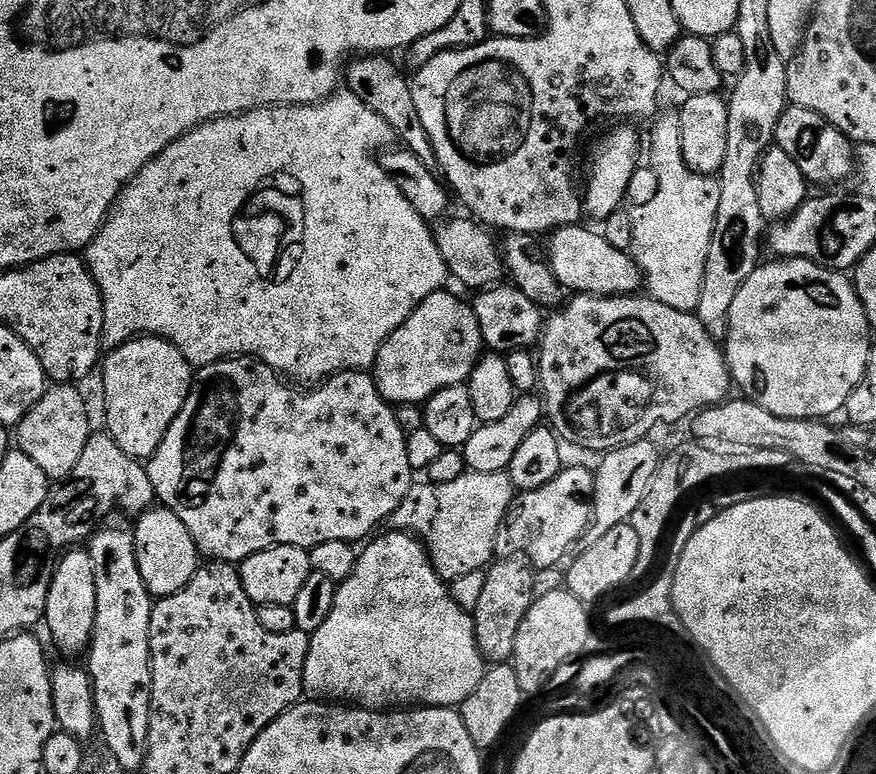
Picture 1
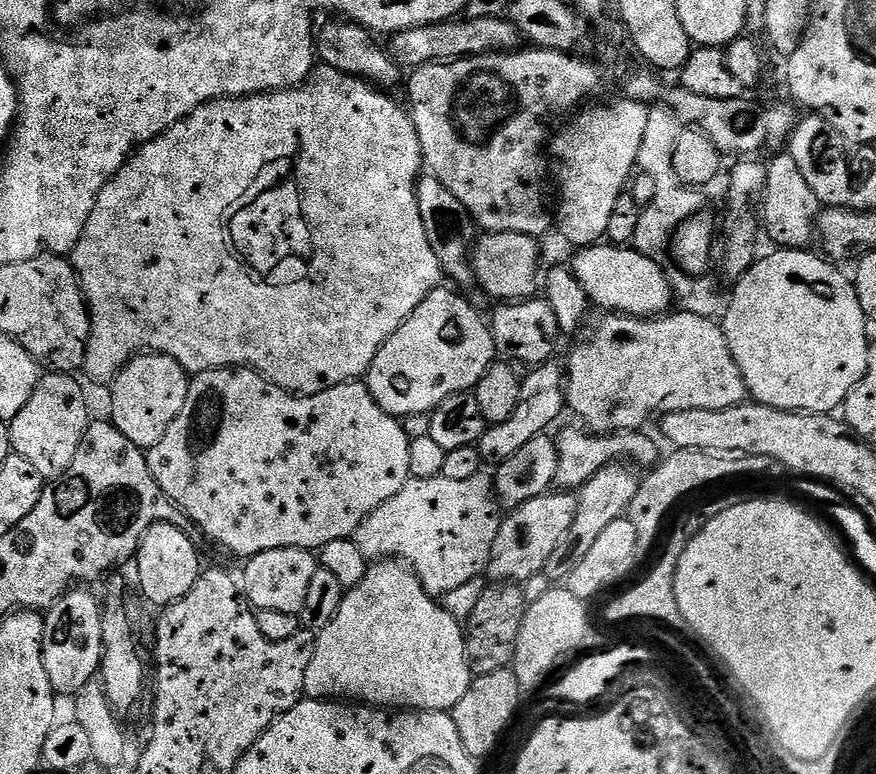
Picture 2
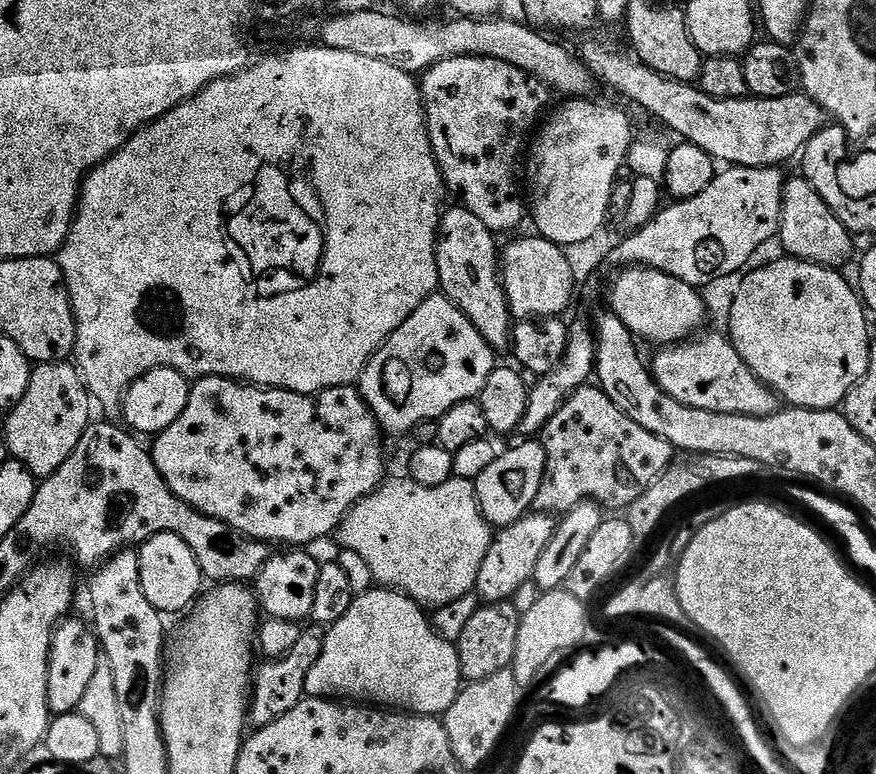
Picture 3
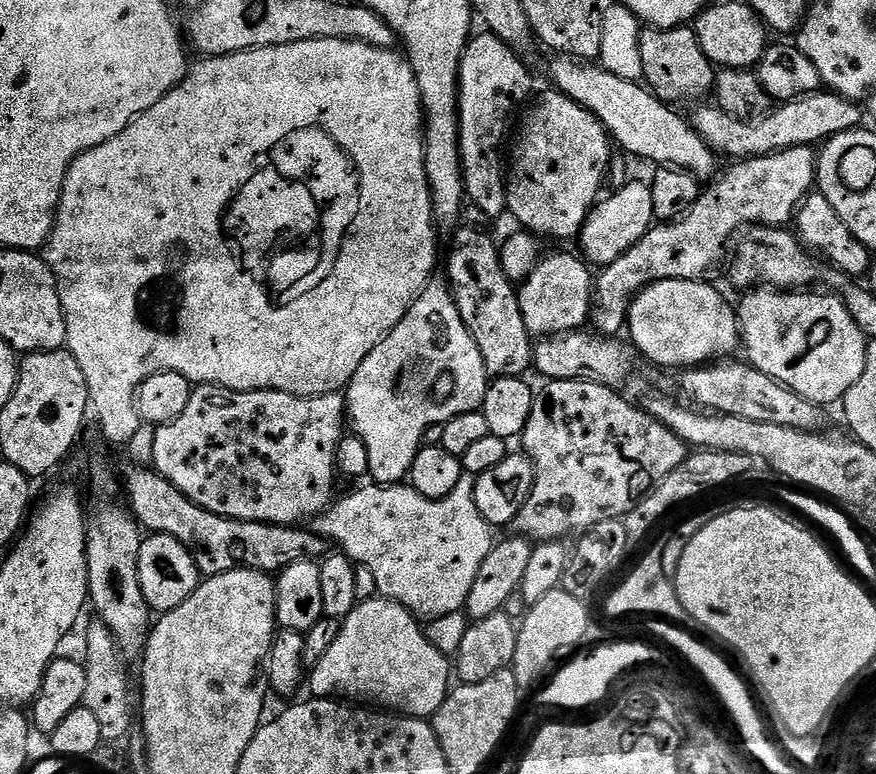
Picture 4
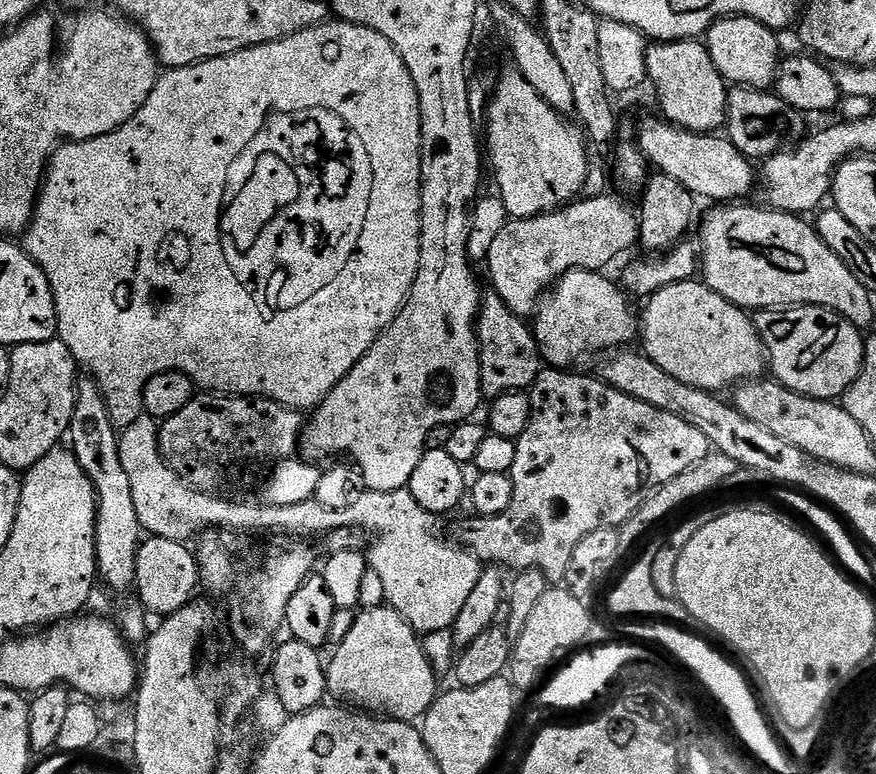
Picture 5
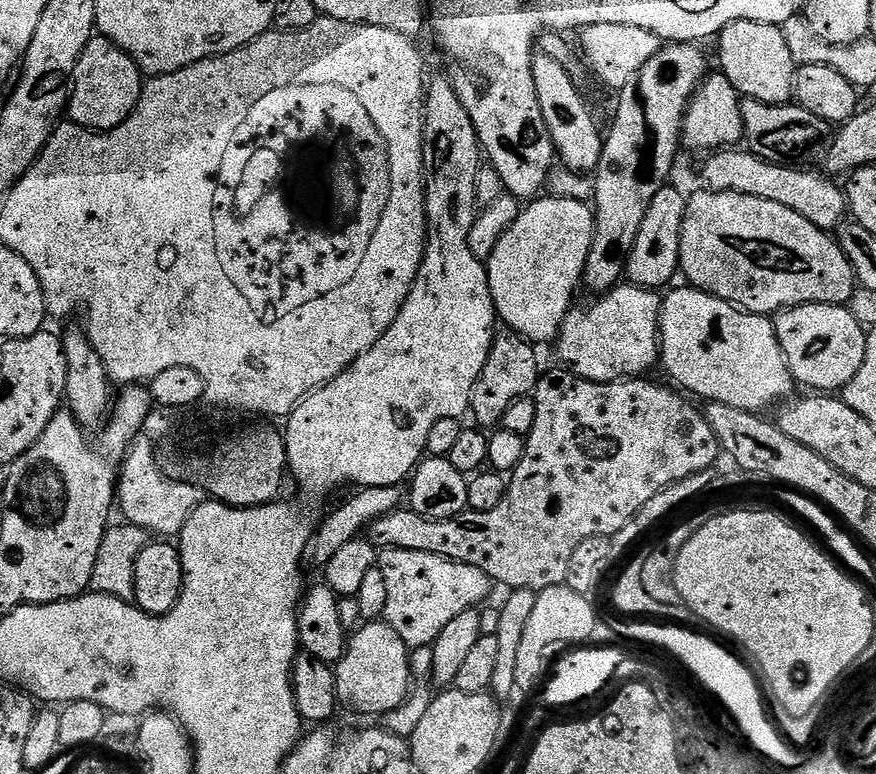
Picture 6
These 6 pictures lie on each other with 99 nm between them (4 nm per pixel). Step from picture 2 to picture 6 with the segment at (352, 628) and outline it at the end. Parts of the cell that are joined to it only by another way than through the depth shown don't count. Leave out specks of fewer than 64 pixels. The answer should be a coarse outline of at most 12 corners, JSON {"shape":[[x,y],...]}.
{"shape":[[386,622],[351,633],[336,698],[380,718],[404,701],[414,666]]}

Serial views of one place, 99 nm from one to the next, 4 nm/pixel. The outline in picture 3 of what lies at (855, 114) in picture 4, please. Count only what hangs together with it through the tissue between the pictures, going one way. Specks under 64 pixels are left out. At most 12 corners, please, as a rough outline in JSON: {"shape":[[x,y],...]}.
{"shape":[[588,40],[578,55],[681,141],[737,168],[796,157],[807,93],[723,100]]}

